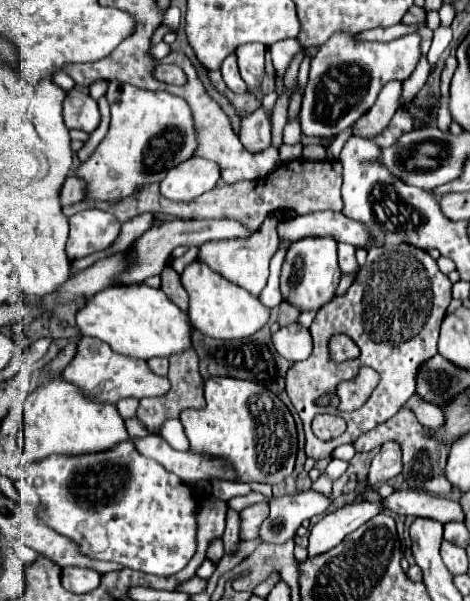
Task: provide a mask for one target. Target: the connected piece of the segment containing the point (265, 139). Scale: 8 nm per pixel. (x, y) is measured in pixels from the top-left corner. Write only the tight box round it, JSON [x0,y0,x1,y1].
[239,107,271,153]

